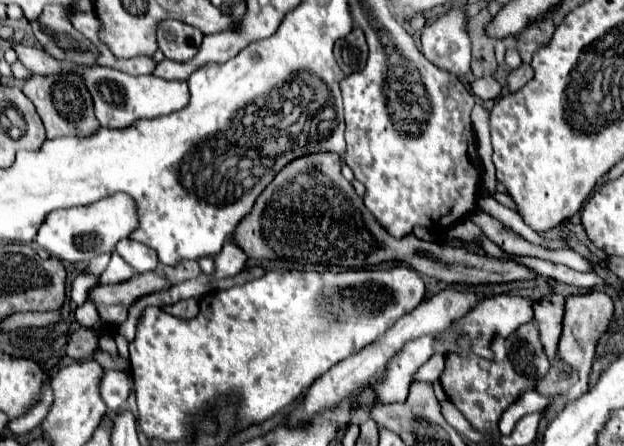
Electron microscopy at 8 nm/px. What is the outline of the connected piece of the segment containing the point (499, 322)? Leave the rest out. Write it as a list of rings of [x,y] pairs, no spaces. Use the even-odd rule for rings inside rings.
[[[491,296],[491,298],[485,298],[483,302],[479,302],[465,318],[459,320],[461,324],[461,334],[469,334],[471,336],[471,350],[477,354],[477,356],[483,356],[483,358],[493,358],[489,346],[491,346],[491,340],[495,334],[501,334],[501,336],[509,336],[517,326],[525,324],[525,322],[531,322],[533,320],[533,302],[527,300],[527,298],[521,298],[521,296]]]

